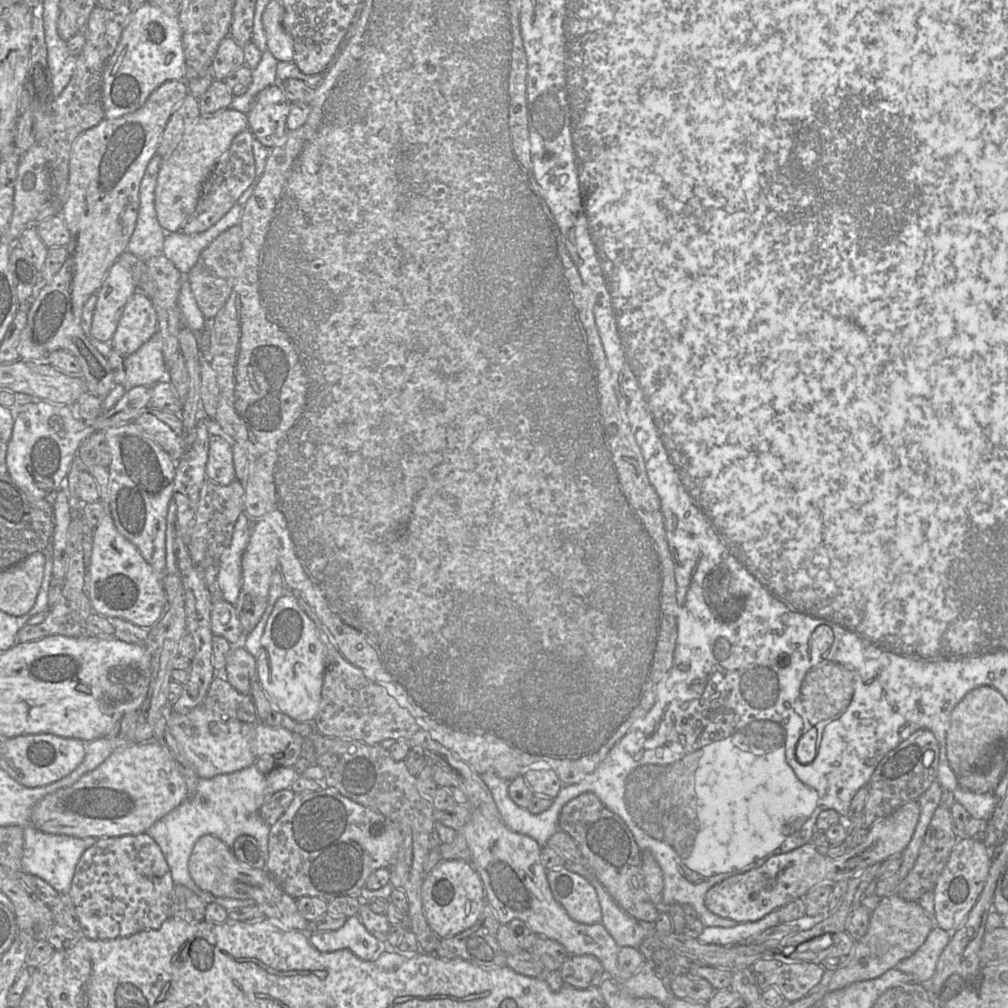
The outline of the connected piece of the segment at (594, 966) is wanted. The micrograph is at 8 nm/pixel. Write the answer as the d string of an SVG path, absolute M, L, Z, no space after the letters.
M569 956L561 965L558 975L564 985L578 989L598 989L598 986L605 979L605 970L594 956Z

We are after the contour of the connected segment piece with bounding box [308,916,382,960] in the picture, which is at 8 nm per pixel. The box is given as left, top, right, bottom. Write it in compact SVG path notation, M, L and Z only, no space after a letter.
M358 916L348 917L345 924L337 930L308 933L308 939L320 952L349 951L361 960L374 960L382 952L382 944L365 928Z

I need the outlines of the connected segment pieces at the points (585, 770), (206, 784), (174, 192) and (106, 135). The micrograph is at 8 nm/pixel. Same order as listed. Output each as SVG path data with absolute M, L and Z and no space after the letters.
M604 742L593 753L579 759L543 759L552 769L563 785L580 783L587 775L595 771L600 763L607 757L610 750L618 743L606 744Z
M255 765L213 778L200 778L192 798L185 800L146 831L160 847L174 884L187 887L205 903L216 903L226 910L255 905L251 900L215 897L198 888L188 872L189 857L197 840L204 835L219 838L229 848L232 848L237 837L248 835L258 841L263 852L268 852L271 826L260 817L259 810L271 795L290 789L297 778L292 767L276 766L270 773L262 774Z
M230 107L211 116L200 116L163 158L155 187L154 205L157 220L166 233L181 232L196 209L204 182L228 151L233 139L246 129L247 114Z
M166 81L150 94L138 110L117 119L103 119L96 126L82 132L71 145L65 201L58 210L71 235L71 240L66 245L68 255L61 269L39 290L30 305L26 326L20 336L19 359L45 360L55 350L66 350L78 360L81 366L80 375L86 381L89 392L101 399L114 389L116 383L107 358L92 345L83 331L83 307L89 297L97 293L110 267L127 249L139 213L141 180L147 165L157 153L171 114L187 95L186 81Z

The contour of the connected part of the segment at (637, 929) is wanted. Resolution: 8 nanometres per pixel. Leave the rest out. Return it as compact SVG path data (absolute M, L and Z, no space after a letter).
M566 862L564 867L581 875L593 886L601 907L601 924L620 948L638 948L645 938L653 936L655 922L648 923L637 921L625 913L610 897L588 866Z

